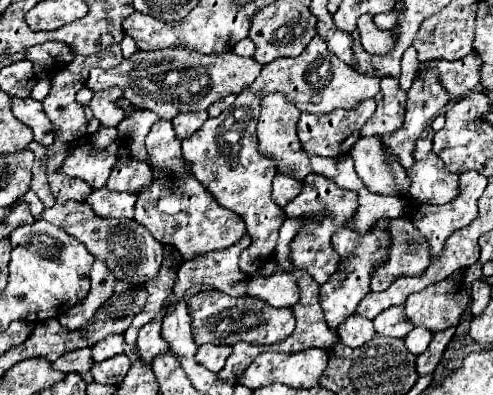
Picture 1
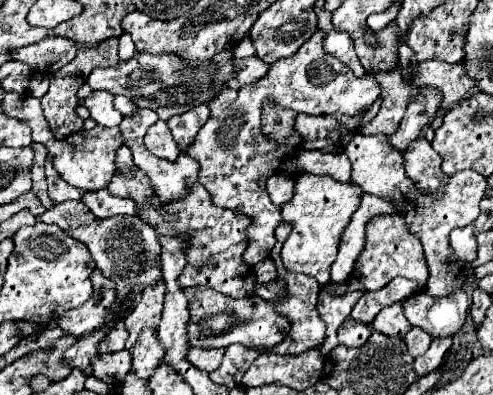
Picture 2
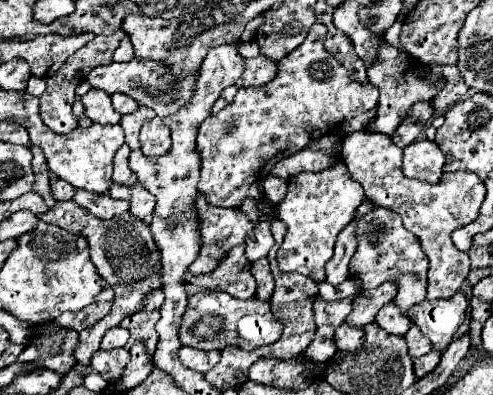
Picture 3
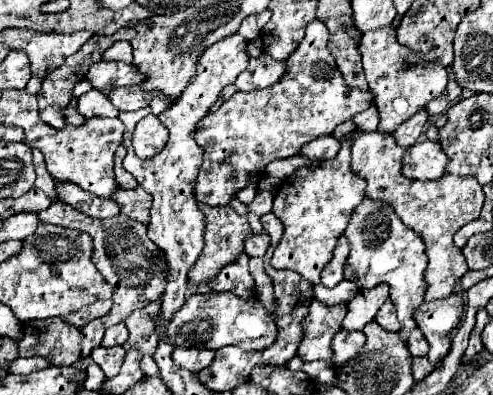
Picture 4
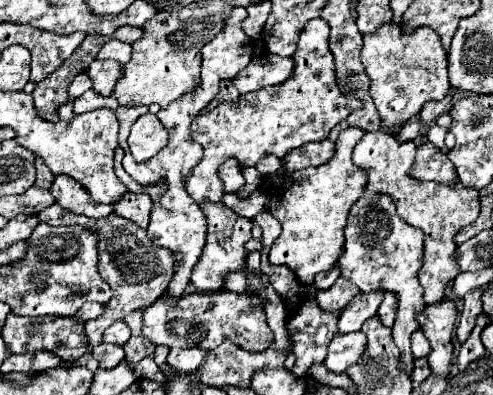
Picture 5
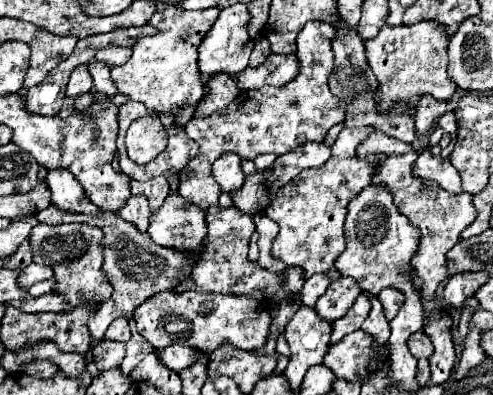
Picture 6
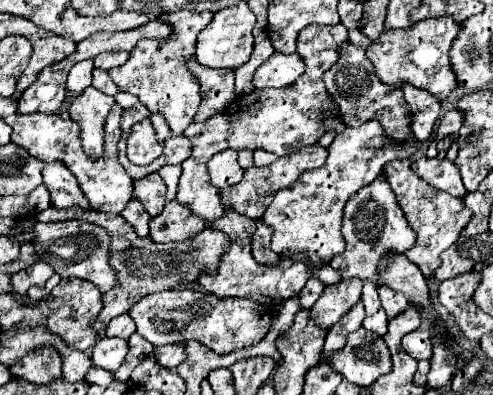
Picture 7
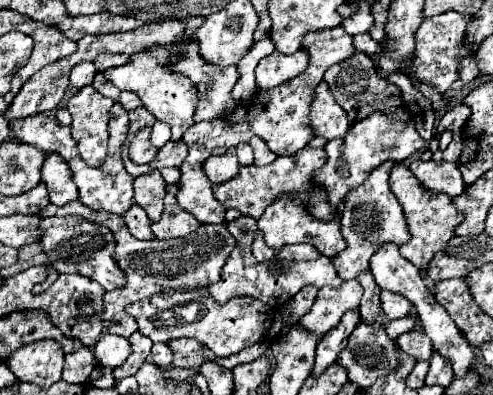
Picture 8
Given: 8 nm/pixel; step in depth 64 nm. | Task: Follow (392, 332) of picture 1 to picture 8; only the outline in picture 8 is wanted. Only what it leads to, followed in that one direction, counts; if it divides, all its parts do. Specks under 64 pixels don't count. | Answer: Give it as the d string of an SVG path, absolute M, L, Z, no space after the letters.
M382 290L382 294L380 294L380 302L382 302L382 310L384 310L384 314L386 314L390 320L408 314L410 308L412 308L412 304L410 304L404 296L394 294L394 292L388 292L388 290Z

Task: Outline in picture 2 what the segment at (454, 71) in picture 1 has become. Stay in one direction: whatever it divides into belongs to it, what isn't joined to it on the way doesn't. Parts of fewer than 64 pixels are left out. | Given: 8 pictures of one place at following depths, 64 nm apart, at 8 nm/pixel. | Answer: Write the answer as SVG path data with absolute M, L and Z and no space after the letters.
M428 60L420 62L412 79L412 84L428 83L429 86L436 86L442 90L444 100L442 100L442 110L448 110L462 98L470 94L470 90L476 86L472 84L472 78L468 72L464 72L464 62L450 64L442 60Z

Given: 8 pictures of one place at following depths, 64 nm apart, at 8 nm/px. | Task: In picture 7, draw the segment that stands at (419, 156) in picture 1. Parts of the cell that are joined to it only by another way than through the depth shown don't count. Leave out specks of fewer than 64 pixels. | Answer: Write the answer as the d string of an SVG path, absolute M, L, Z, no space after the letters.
M422 156L412 162L412 170L438 190L444 190L444 192L458 196L458 198L466 196L466 188L462 186L460 172L454 166L454 162L450 162L450 160Z

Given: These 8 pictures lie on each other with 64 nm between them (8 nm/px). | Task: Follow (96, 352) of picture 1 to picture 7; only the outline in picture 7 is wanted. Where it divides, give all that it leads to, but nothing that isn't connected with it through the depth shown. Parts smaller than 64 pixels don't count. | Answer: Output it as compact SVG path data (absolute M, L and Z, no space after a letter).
M120 314L116 318L110 320L108 328L106 328L106 336L116 336L116 338L122 338L122 340L128 340L132 334L134 334L134 324L132 324L132 318L128 314Z

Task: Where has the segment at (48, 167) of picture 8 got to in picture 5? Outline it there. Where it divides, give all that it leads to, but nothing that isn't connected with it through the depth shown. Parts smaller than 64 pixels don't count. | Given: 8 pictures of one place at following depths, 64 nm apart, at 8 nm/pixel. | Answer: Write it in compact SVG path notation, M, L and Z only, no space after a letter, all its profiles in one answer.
M56 176L50 192L56 198L56 202L60 202L62 208L68 208L70 212L76 214L84 214L90 218L106 218L108 214L114 212L112 204L98 206L92 200L92 196L88 196L88 192L80 184L76 184L76 180L72 180L70 176Z

